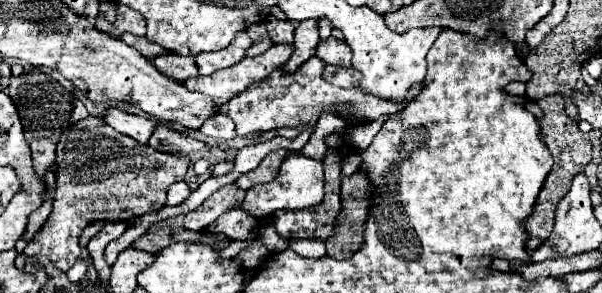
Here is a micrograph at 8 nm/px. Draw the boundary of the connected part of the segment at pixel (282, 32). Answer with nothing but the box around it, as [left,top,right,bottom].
[265,19,295,43]

